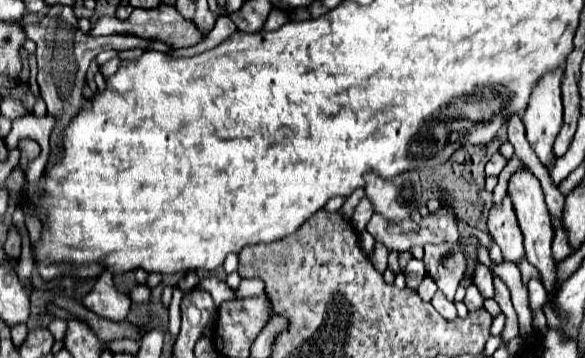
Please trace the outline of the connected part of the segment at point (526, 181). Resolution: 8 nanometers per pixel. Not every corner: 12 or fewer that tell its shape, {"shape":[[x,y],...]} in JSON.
{"shape":[[517,169],[507,187],[527,261],[555,293],[553,225],[539,179]]}

